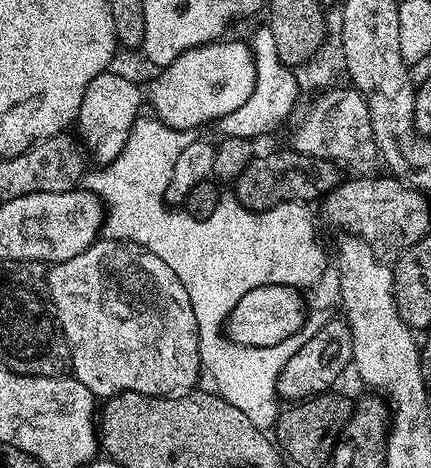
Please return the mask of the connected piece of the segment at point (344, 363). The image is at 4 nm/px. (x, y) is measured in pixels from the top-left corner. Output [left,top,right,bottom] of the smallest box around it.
[275,317,353,404]

